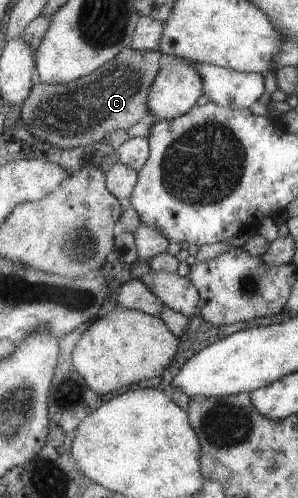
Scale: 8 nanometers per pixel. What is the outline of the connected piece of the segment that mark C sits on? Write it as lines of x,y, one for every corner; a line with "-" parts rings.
132,46
124,48
115,58
109,60
88,75
65,84
47,84
37,80
32,88
30,98
23,106
23,124
41,140
59,148
87,147
97,142
107,141
107,136
115,131
129,130
137,122
146,122
150,118
148,100
153,83
166,63
167,58
161,51
142,51

